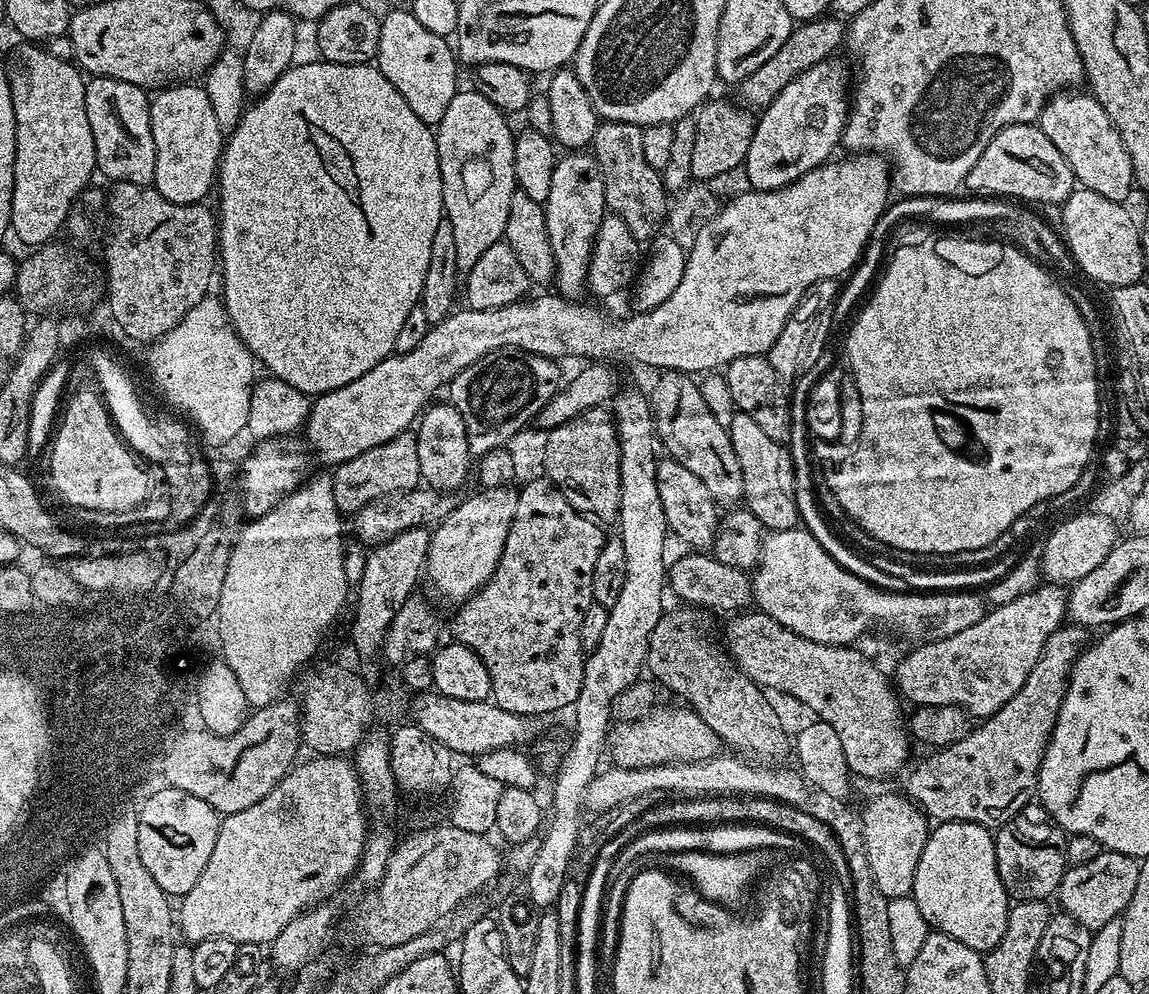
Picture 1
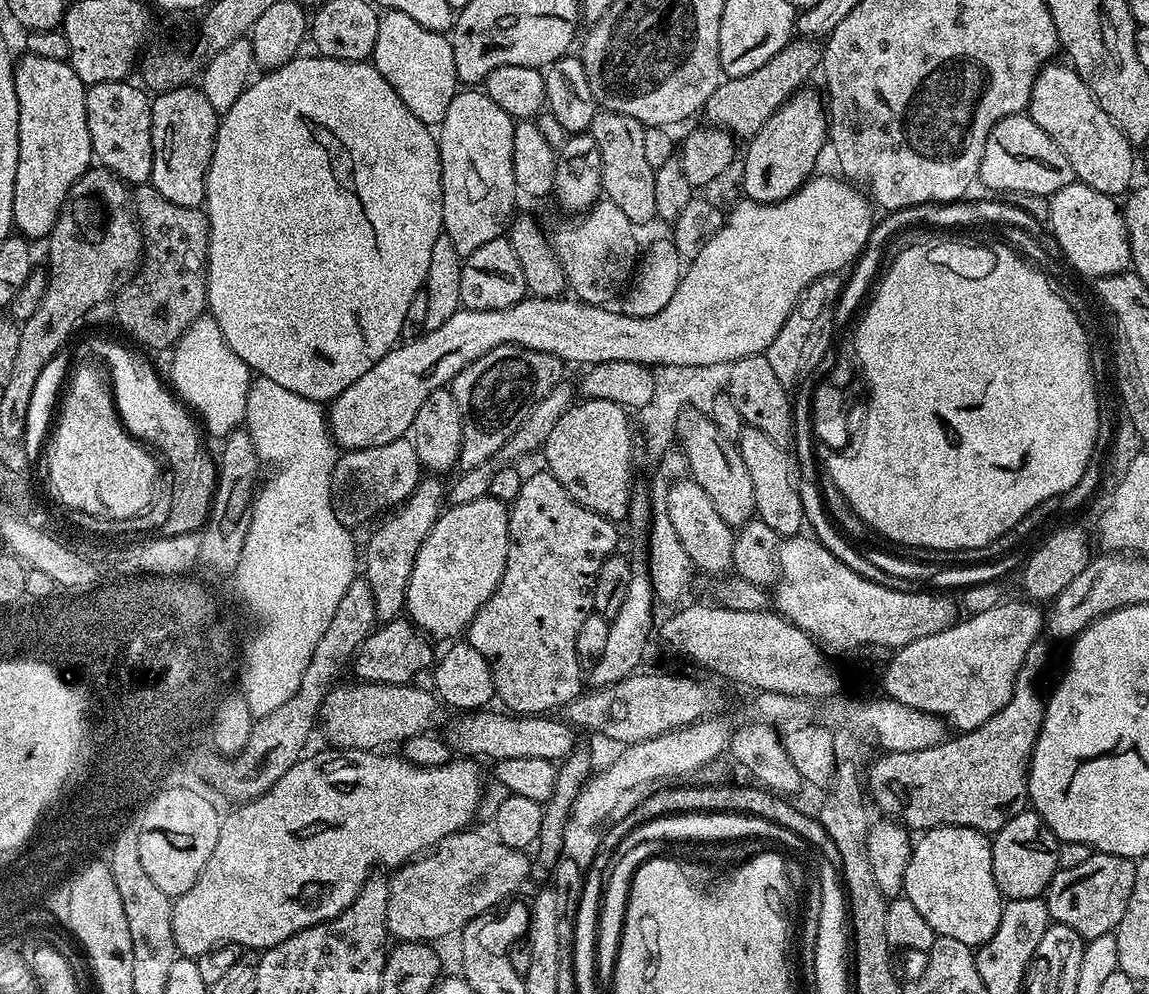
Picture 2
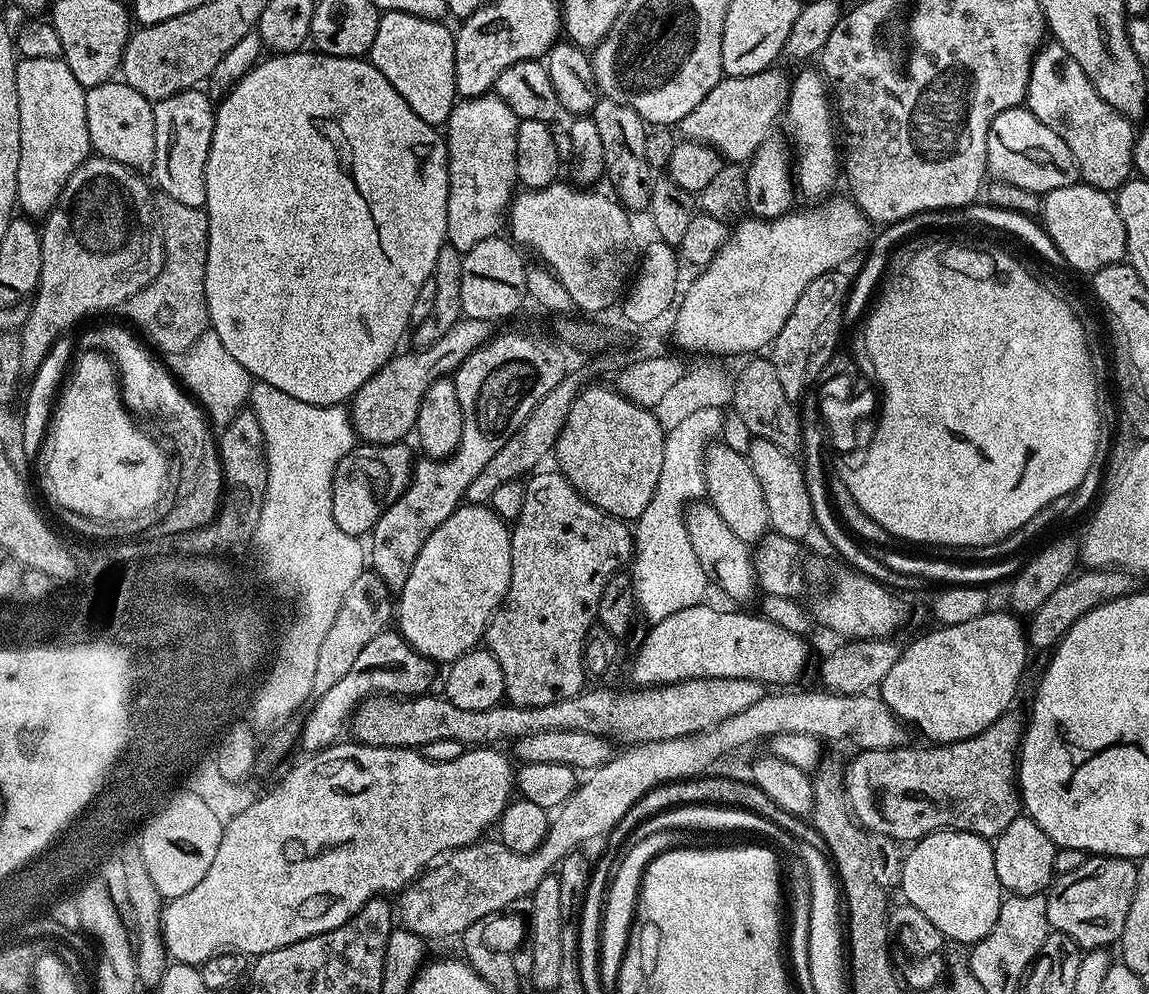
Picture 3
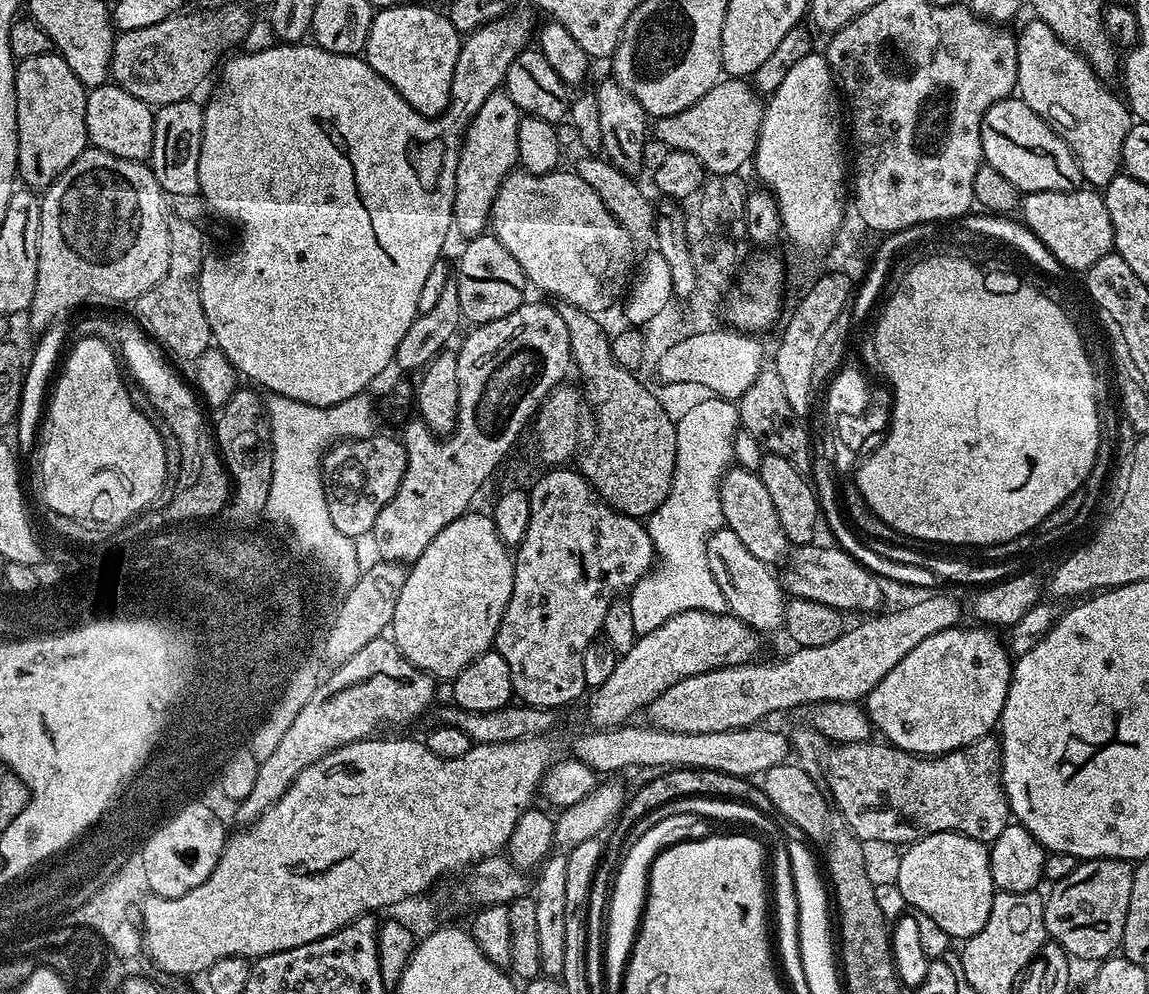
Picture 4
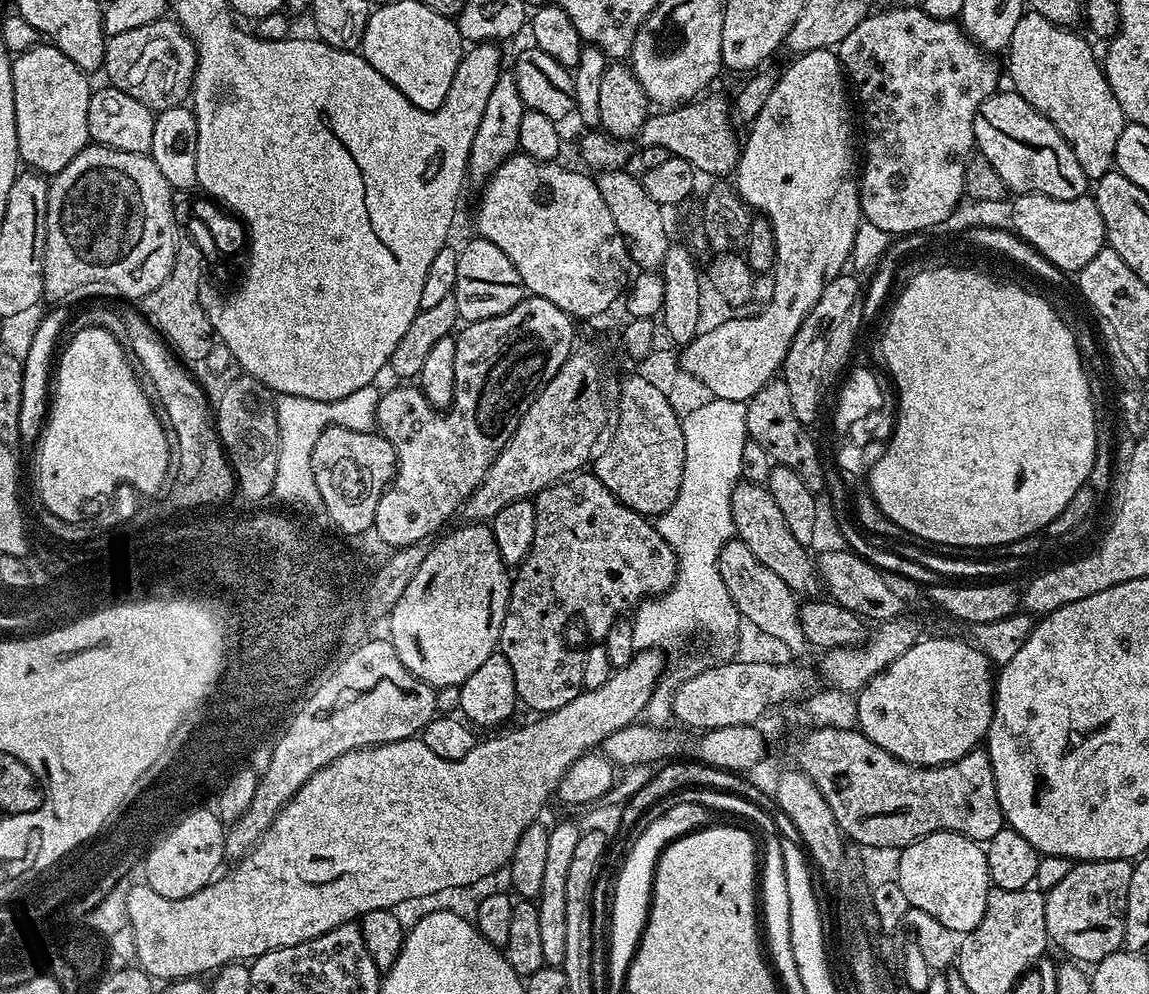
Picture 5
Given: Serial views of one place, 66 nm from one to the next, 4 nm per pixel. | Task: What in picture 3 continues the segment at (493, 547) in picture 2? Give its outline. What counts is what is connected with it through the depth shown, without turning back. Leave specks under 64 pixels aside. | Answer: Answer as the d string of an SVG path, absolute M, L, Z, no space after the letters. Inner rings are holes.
M461 503L460 507L454 510L454 514L450 514L450 518L446 518L446 522L442 522L442 526L438 526L438 530L434 530L434 534L430 534L430 538L426 538L426 542L422 546L418 558L414 558L412 569L410 570L410 578L406 578L406 582L398 589L398 620L400 616L398 631L400 635L403 636L404 641L415 652L428 657L429 660L435 662L437 665L447 666L451 664L453 660L456 660L462 654L472 651L473 648L477 647L485 639L488 631L488 623L490 623L492 615L496 613L497 608L499 608L500 603L502 603L508 593L511 569L512 534L509 521L502 519L488 504Z

